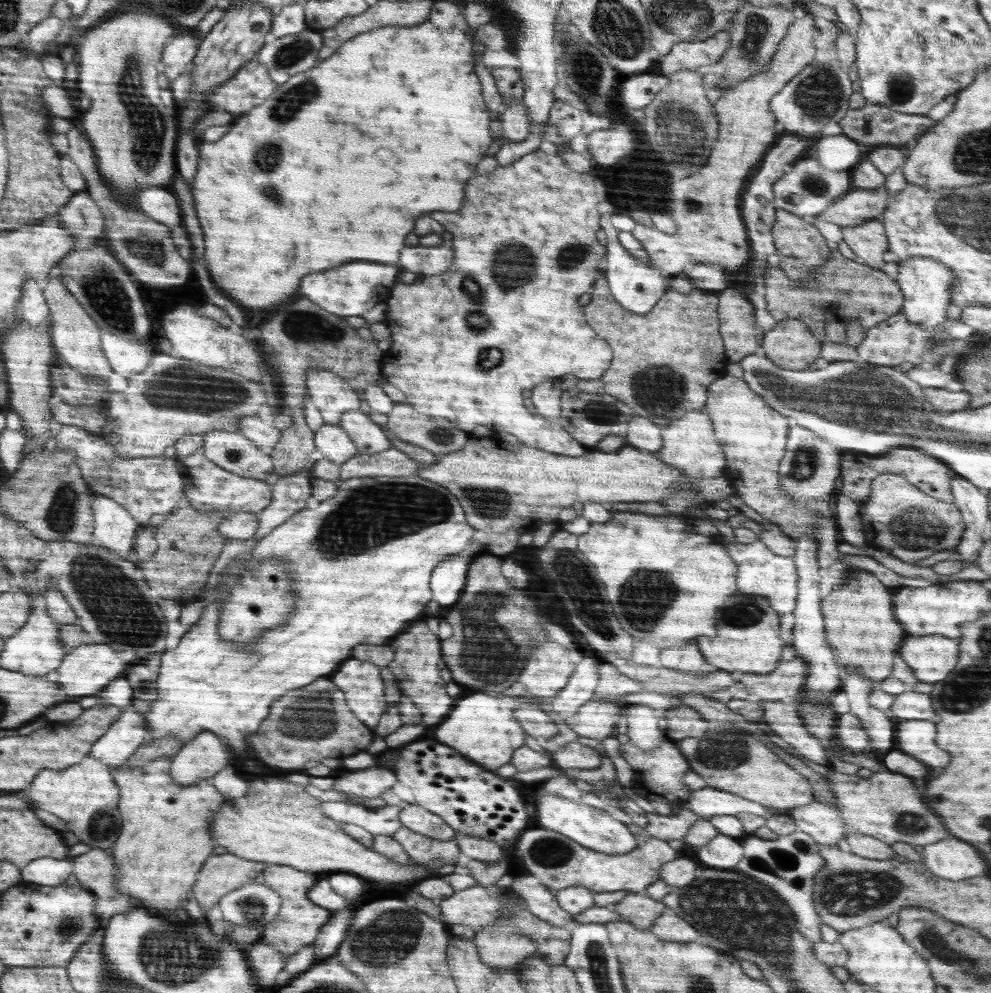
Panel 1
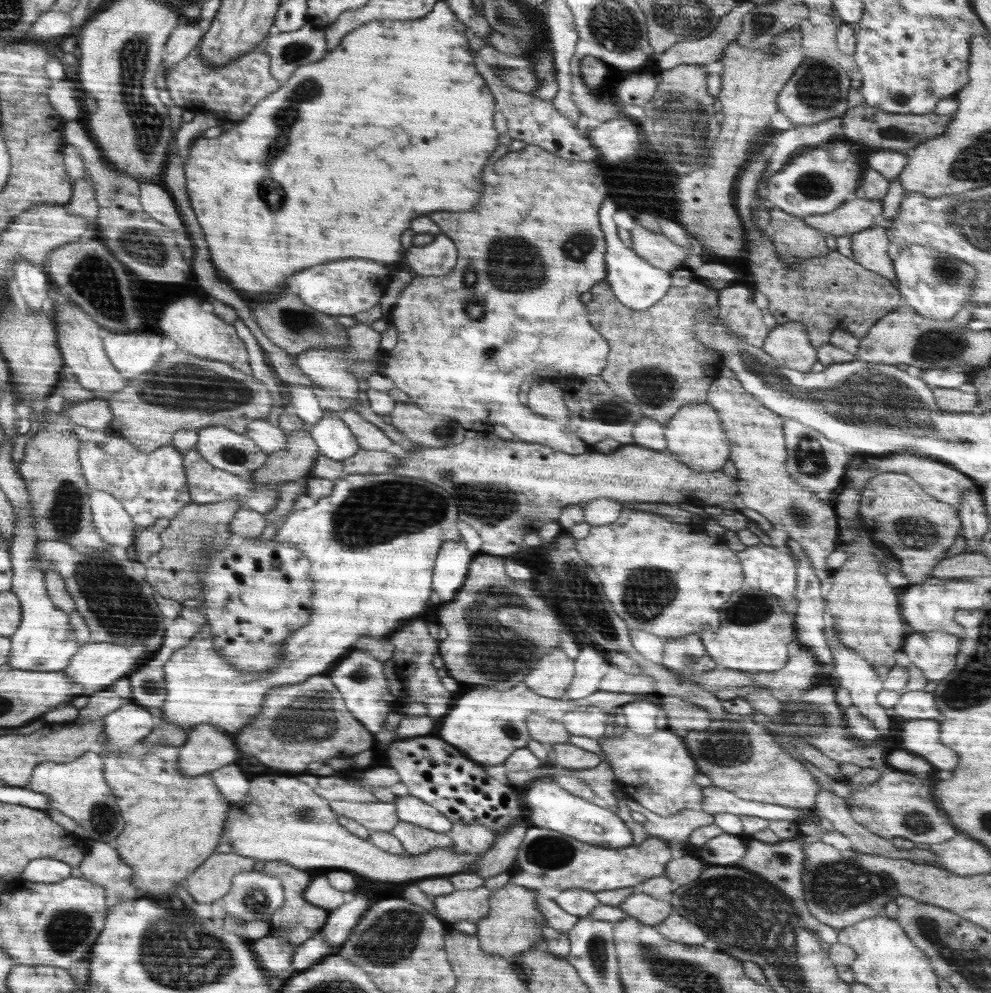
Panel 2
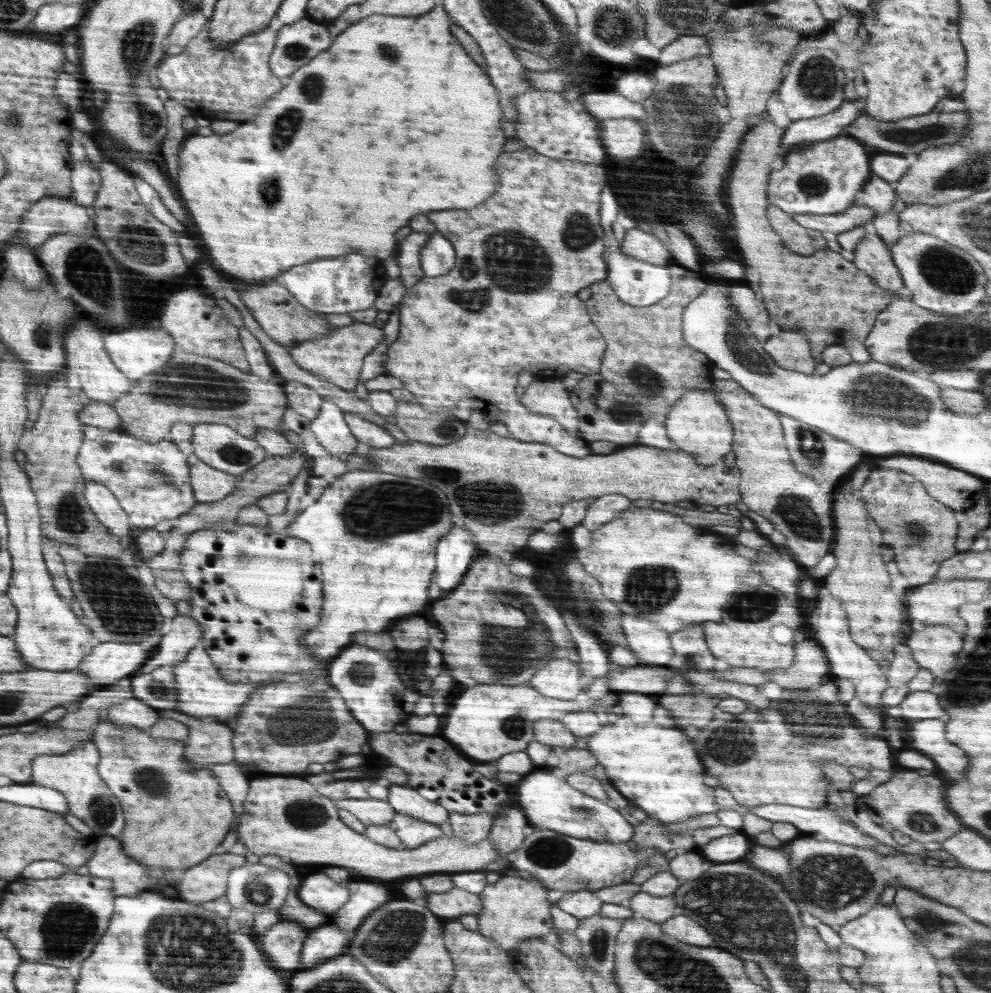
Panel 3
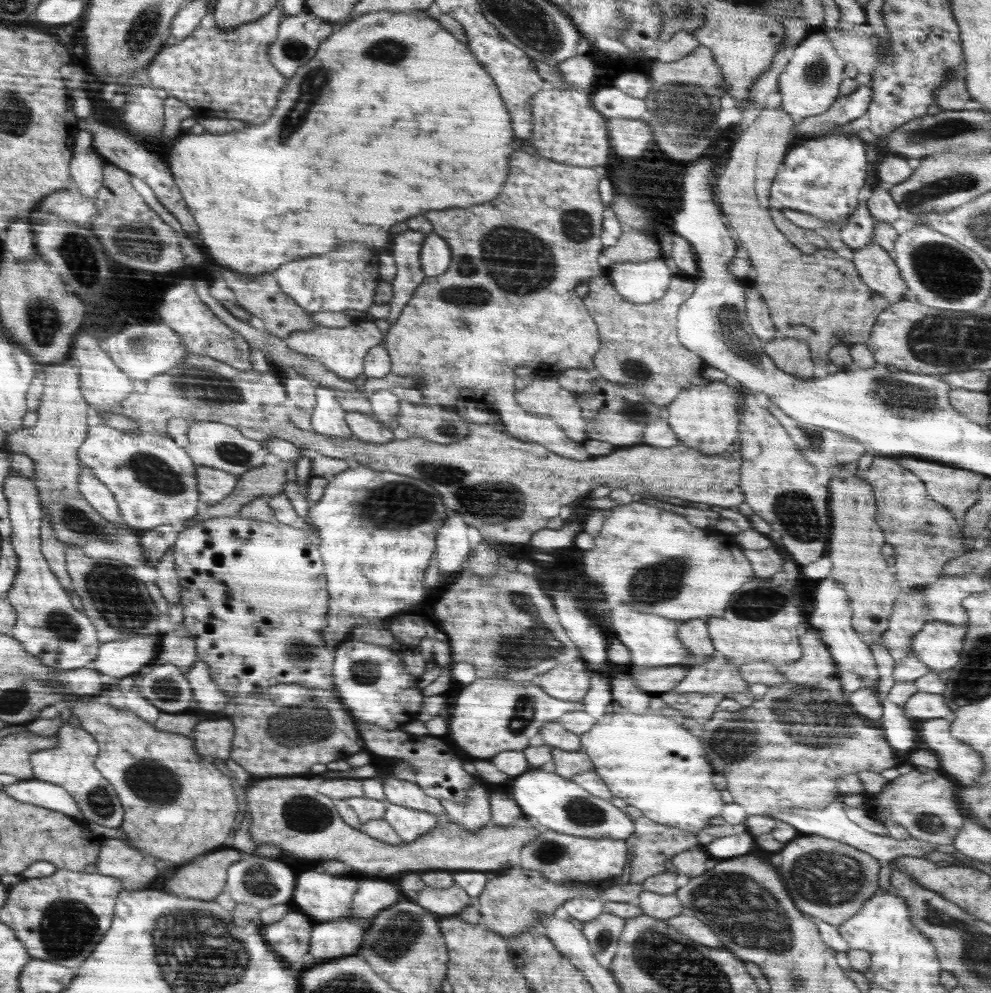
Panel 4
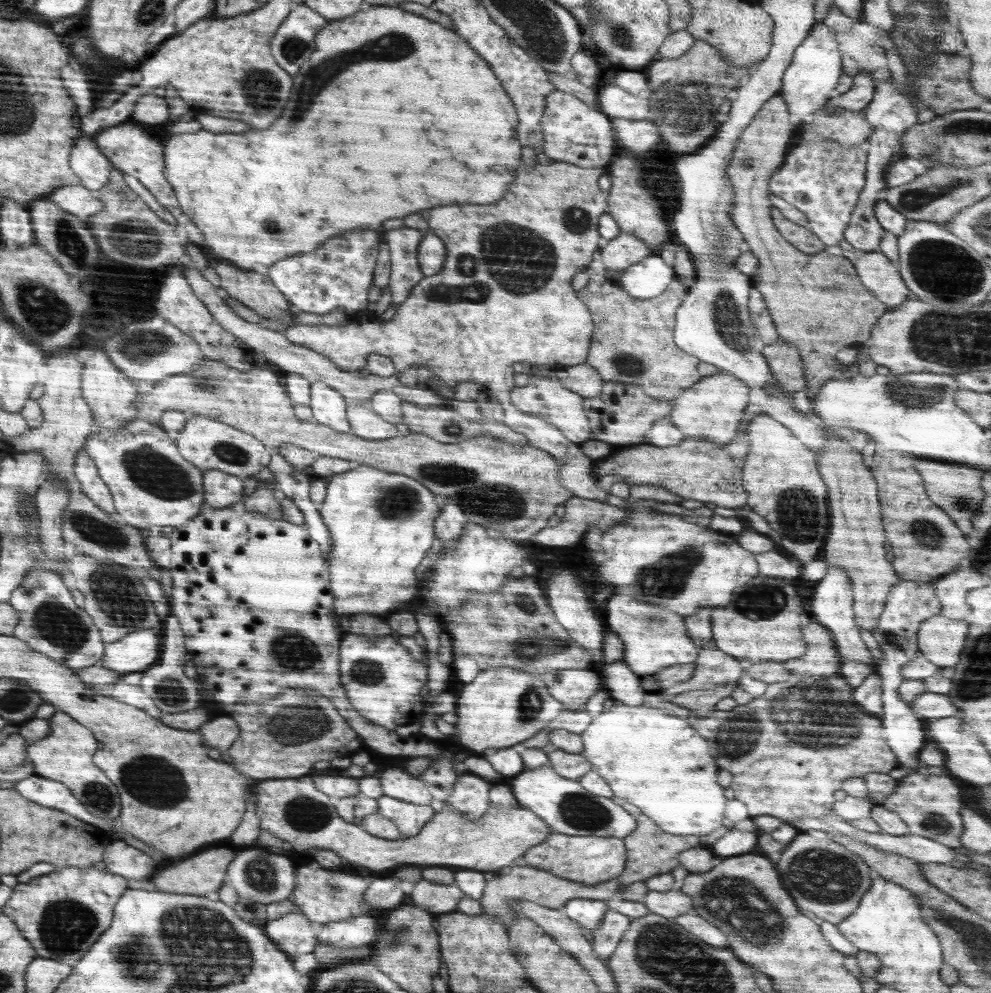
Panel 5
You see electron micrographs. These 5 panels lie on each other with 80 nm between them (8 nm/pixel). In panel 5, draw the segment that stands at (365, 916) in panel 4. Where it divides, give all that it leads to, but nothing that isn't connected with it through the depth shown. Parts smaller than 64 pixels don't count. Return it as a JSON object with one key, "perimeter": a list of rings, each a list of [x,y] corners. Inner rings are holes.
{"perimeter":[[[394,876],[390,878],[372,878],[371,886],[364,894],[365,901],[371,906],[371,912],[376,914],[376,910],[385,913],[400,905],[404,898],[402,890],[402,879]]]}

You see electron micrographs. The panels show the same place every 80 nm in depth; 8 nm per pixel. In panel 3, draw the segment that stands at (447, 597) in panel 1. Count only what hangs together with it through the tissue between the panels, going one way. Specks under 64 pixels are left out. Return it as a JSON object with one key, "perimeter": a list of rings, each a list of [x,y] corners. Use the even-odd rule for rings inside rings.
{"perimeter":[[[452,525],[451,531],[438,541],[434,582],[444,594],[452,592],[462,580],[464,572],[478,557],[468,530]]]}

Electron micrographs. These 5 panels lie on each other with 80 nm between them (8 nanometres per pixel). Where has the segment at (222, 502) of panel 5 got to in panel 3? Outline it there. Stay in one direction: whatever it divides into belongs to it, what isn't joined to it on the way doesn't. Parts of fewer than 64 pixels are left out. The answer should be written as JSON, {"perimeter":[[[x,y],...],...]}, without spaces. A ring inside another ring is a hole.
{"perimeter":[[[193,453],[188,454],[187,460],[197,502],[215,503],[227,499],[232,492],[238,490],[237,475],[212,468]]]}

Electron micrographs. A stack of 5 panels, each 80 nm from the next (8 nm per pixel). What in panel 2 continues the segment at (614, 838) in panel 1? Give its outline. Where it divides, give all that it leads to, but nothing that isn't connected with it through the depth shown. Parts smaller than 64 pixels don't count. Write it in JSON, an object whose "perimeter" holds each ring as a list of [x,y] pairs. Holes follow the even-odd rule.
{"perimeter":[[[552,777],[534,779],[527,786],[524,798],[529,825],[549,828],[565,836],[570,836],[574,840],[580,840],[580,842],[592,844],[592,846],[600,846],[600,848],[619,849],[633,844],[632,832],[616,813],[594,805],[585,798],[574,796]]]}

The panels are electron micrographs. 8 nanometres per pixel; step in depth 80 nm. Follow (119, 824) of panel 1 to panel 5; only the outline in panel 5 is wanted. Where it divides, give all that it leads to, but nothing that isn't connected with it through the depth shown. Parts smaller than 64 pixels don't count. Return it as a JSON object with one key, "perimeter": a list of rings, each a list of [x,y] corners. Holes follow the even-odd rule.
{"perimeter":[[[61,711],[48,719],[48,723],[52,732],[46,738],[37,739],[27,746],[27,758],[31,762],[33,773],[64,783],[97,817],[118,818],[122,801],[115,784],[94,762],[94,756],[100,748],[91,730]]]}

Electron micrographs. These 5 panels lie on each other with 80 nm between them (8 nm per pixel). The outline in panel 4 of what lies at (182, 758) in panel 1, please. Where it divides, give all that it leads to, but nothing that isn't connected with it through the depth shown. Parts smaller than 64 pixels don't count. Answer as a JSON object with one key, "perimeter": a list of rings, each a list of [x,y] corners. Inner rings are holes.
{"perimeter":[[[222,716],[207,717],[204,722],[192,729],[190,736],[196,736],[197,753],[204,757],[204,760],[211,762],[215,758],[226,761],[230,756],[230,748],[234,739],[234,726],[229,718]],[[214,756],[214,758],[210,758]]]}

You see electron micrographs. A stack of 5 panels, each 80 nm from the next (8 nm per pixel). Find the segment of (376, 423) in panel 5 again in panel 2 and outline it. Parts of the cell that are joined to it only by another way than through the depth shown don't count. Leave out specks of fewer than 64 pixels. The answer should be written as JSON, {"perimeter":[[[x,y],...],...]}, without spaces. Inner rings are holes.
{"perimeter":[[[344,409],[339,417],[349,426],[360,450],[384,451],[394,442],[376,425],[368,422],[354,409]]]}

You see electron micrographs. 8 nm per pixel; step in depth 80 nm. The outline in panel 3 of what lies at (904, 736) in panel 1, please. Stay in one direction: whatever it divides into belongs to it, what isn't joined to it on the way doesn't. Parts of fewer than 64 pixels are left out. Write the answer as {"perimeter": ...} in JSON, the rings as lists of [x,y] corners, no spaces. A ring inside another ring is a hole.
{"perimeter":[[[916,720],[908,730],[908,746],[928,754],[950,780],[962,780],[968,770],[968,756],[962,748],[948,744],[944,732],[942,720]]]}

